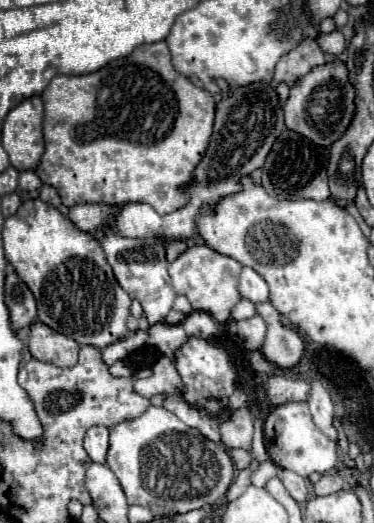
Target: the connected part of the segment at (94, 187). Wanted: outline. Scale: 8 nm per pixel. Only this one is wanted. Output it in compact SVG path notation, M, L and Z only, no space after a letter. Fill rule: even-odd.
M158 41L158 43L150 43L150 45L142 45L138 49L134 49L128 57L110 61L106 67L88 73L88 75L58 75L54 77L54 81L44 89L42 93L42 101L44 101L44 123L42 123L42 135L44 135L44 143L46 149L40 157L38 167L34 169L38 173L38 177L42 179L42 183L52 185L54 189L58 189L62 203L66 207L78 205L78 203L104 203L104 205L120 205L120 203L130 203L130 201L138 201L138 203L148 203L152 205L160 215L170 213L178 207L182 207L188 201L188 195L182 191L184 185L188 185L192 181L192 171L194 167L200 163L210 135L212 135L212 127L214 127L214 97L212 93L208 93L202 87L196 87L192 81L188 81L182 73L178 73L170 61L170 51L166 47L166 41Z

